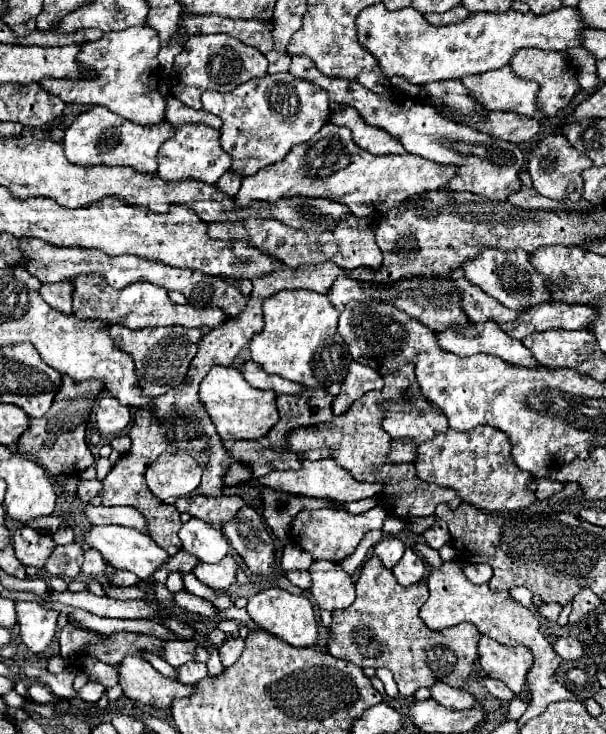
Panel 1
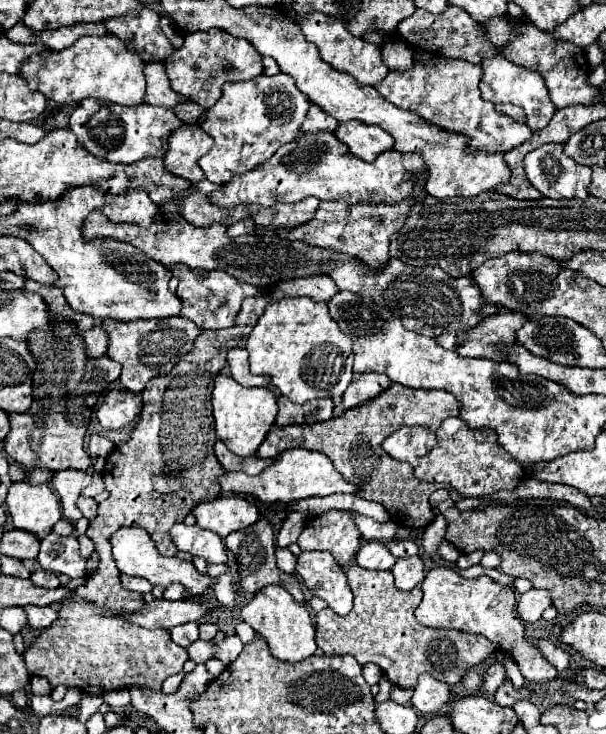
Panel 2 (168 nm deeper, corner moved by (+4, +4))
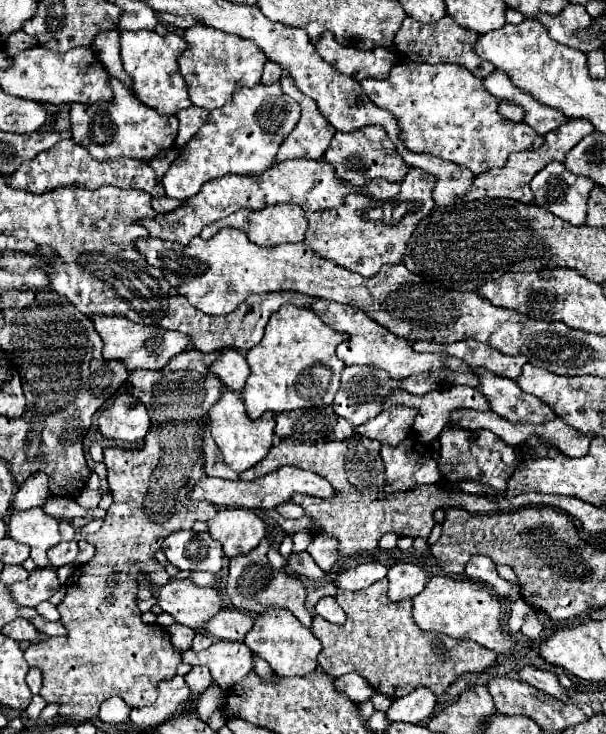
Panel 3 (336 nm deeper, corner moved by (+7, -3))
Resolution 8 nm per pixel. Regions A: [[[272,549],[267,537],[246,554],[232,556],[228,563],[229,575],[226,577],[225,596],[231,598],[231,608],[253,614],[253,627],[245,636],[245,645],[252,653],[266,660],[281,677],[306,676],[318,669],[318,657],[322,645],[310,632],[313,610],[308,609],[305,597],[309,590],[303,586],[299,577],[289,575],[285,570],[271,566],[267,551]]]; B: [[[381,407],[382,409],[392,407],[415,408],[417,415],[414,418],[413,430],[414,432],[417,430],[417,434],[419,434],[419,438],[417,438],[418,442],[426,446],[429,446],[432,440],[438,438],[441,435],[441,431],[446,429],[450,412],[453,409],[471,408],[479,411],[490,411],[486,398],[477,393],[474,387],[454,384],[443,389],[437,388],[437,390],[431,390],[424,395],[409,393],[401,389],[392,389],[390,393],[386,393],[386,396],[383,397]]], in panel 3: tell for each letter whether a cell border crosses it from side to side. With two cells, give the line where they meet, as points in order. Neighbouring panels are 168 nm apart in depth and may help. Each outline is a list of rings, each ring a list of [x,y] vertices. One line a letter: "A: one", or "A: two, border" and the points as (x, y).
A: two, border (253, 614), (259, 613), (267, 605), (279, 605), (288, 609), (304, 625), (309, 627)
B: one

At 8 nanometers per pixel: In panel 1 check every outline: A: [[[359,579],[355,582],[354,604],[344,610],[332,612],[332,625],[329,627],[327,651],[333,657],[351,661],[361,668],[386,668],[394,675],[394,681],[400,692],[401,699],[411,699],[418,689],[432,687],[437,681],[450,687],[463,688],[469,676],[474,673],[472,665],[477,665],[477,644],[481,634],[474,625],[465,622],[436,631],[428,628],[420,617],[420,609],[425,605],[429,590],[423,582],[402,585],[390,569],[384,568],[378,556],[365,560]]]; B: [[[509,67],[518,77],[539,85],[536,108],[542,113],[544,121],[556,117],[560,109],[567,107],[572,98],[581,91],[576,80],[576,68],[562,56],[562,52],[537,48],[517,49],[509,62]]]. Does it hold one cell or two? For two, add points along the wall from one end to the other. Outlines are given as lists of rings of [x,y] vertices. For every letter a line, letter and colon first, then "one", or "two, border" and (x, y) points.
A: one
B: one

